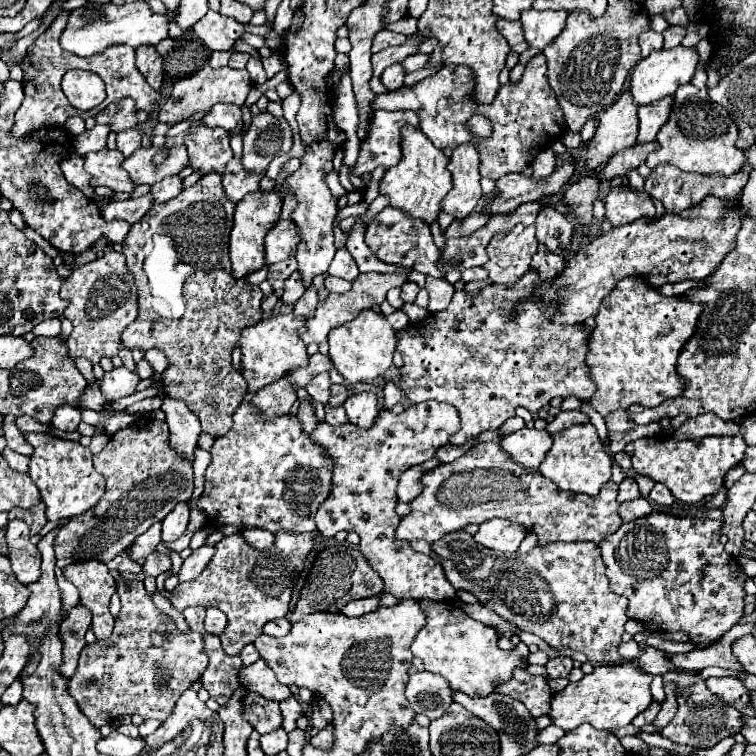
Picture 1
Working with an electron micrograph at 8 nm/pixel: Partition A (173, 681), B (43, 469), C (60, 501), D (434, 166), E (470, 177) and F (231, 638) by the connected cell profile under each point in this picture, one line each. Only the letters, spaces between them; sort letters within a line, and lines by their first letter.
A
B C
D
E
F

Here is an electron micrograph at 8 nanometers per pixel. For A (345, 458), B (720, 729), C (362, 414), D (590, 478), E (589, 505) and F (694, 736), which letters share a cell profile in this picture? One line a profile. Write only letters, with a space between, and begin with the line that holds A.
A
B F
C
D
E

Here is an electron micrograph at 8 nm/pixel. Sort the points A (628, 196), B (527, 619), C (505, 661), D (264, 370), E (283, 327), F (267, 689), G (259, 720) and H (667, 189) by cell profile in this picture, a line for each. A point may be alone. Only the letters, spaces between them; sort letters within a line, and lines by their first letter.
A
B
C
D E
F
G
H

